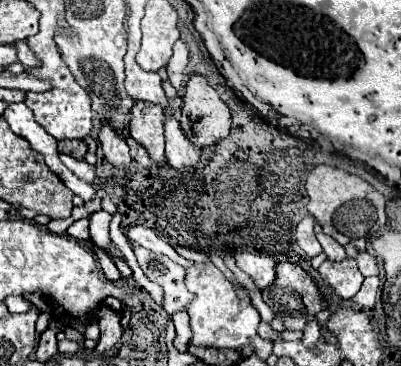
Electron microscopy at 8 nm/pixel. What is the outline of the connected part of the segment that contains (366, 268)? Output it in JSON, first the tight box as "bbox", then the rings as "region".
{"bbox":[346,245,378,277],"region":[[[350,245],[346,247],[346,253],[356,259],[358,269],[360,269],[360,273],[362,273],[364,277],[374,277],[374,275],[378,275],[378,265],[376,265],[376,257],[374,257],[374,255],[370,255],[370,253],[358,253],[358,251],[356,251],[354,247],[350,247]]]}

